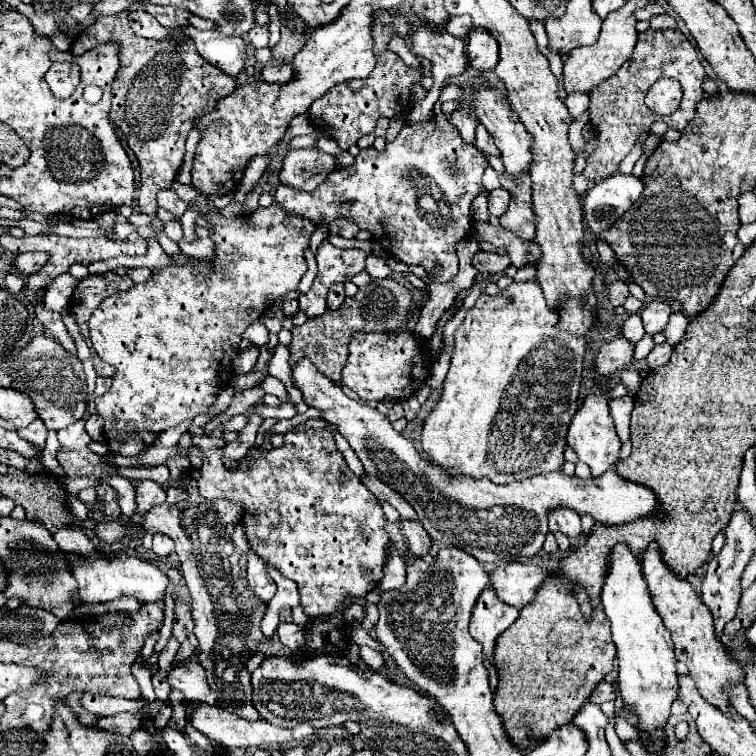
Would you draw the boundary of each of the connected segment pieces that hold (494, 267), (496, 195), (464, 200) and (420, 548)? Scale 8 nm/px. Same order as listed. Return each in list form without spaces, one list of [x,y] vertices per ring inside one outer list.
[[[476,252],[472,258],[472,266],[480,272],[480,274],[496,274],[502,272],[510,266],[510,258],[498,252]]]
[[[496,188],[488,194],[488,210],[492,216],[502,216],[508,208],[508,200],[510,200],[510,194],[508,190],[504,188]]]
[[[440,112],[438,116],[432,116],[420,124],[404,124],[402,134],[388,142],[384,152],[374,148],[360,150],[352,166],[336,170],[326,178],[324,188],[304,192],[290,186],[280,186],[274,198],[286,212],[308,218],[316,224],[322,220],[332,222],[338,216],[346,216],[360,228],[370,230],[386,254],[392,254],[404,264],[418,264],[426,272],[434,272],[438,282],[448,282],[458,274],[456,242],[472,232],[470,204],[482,192],[482,174],[486,166],[488,162],[484,156],[476,148],[464,144],[460,132],[446,120],[446,114]]]
[[[402,520],[400,526],[402,526],[402,532],[404,532],[406,542],[408,542],[408,554],[412,558],[422,558],[424,554],[428,554],[432,540],[426,534],[426,530],[422,528],[422,524],[412,522],[412,520]]]

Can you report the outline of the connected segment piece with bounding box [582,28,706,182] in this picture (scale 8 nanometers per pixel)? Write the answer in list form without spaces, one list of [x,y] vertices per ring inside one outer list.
[[[650,28],[642,32],[628,62],[624,62],[624,66],[612,78],[606,78],[590,92],[590,124],[592,124],[594,138],[598,140],[598,144],[596,144],[594,154],[586,160],[586,168],[582,172],[588,180],[600,182],[616,174],[620,162],[634,148],[638,136],[642,132],[650,132],[652,122],[658,120],[660,116],[644,104],[644,96],[658,78],[666,78],[666,76],[676,78],[682,84],[684,96],[682,96],[678,110],[670,116],[664,116],[664,120],[668,122],[670,128],[684,130],[684,126],[692,120],[696,112],[696,104],[702,98],[706,98],[706,94],[702,92],[702,82],[706,80],[706,72],[698,58],[696,48],[678,30],[652,30]]]

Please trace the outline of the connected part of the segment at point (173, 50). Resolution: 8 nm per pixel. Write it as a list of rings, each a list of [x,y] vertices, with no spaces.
[[[130,8],[114,16],[100,16],[92,26],[76,34],[70,52],[84,54],[86,50],[108,42],[118,46],[120,68],[112,84],[110,122],[122,130],[140,164],[138,208],[140,212],[154,214],[158,208],[156,194],[164,188],[170,188],[182,166],[184,140],[196,118],[200,118],[200,114],[208,114],[208,110],[216,110],[216,102],[232,94],[238,82],[216,70],[212,64],[204,62],[196,54],[194,44],[188,40],[158,42],[136,36],[128,26],[128,12]]]

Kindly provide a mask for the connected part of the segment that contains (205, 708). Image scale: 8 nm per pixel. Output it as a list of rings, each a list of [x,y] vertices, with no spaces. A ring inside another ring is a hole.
[[[198,704],[198,708],[192,712],[192,726],[196,730],[200,730],[202,734],[206,734],[210,740],[230,748],[230,746],[236,746],[236,748],[258,748],[258,746],[286,746],[292,742],[292,730],[290,728],[280,728],[280,726],[274,726],[270,724],[268,720],[264,718],[258,718],[256,722],[248,722],[232,712],[226,712],[222,708],[216,708],[216,706],[208,706],[208,704]]]

